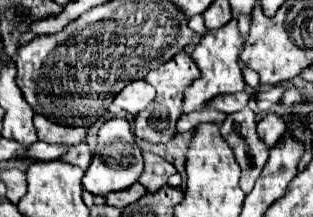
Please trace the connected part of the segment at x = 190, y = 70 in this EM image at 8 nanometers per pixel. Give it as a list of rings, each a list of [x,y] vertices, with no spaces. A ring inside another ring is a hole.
[[[179,52],[177,56],[173,56],[173,60],[169,60],[167,64],[159,66],[157,70],[151,70],[147,74],[147,82],[155,88],[155,100],[149,104],[149,108],[145,108],[143,112],[137,114],[135,118],[135,134],[143,140],[149,140],[153,144],[165,144],[175,136],[175,124],[181,118],[181,106],[183,106],[183,92],[185,88],[199,78],[197,66],[193,64],[193,58],[187,52]]]

